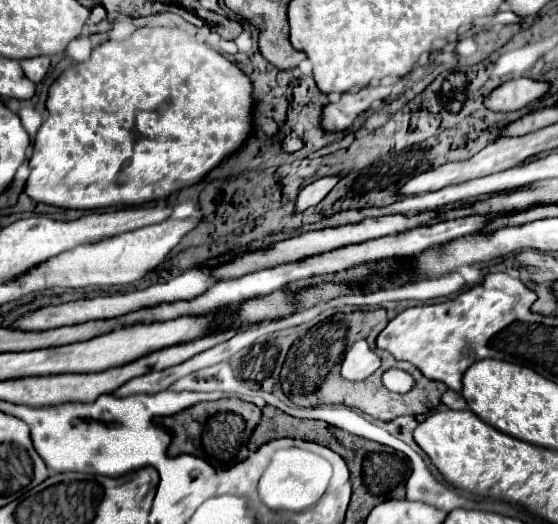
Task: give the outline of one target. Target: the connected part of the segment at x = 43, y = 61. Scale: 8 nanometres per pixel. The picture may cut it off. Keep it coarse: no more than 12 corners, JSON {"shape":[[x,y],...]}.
{"shape":[[47,56],[21,62],[31,82],[41,82],[49,70]]}

